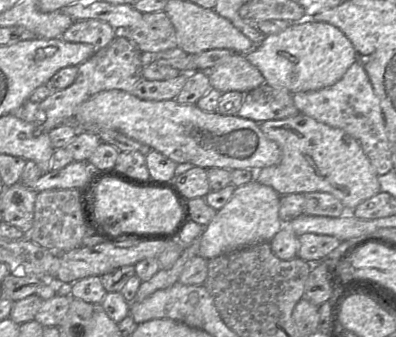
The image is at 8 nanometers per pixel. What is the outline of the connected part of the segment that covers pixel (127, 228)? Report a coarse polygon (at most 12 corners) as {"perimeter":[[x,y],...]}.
{"perimeter":[[107,177],[94,214],[108,232],[174,232],[185,211],[167,189]]}

